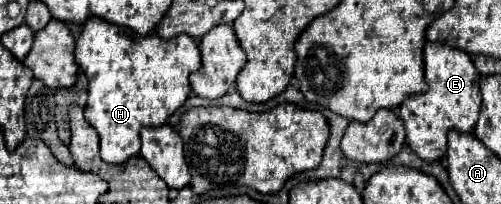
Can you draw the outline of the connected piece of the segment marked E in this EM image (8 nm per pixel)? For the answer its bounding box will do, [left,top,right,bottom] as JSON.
[398,43,480,161]

